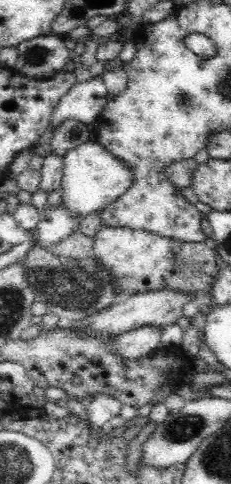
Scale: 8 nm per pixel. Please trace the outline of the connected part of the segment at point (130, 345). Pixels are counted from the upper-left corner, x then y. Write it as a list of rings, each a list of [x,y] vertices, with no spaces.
[[[142,325],[140,328],[124,332],[113,345],[120,357],[144,357],[160,347],[160,336],[164,327],[157,325]]]

